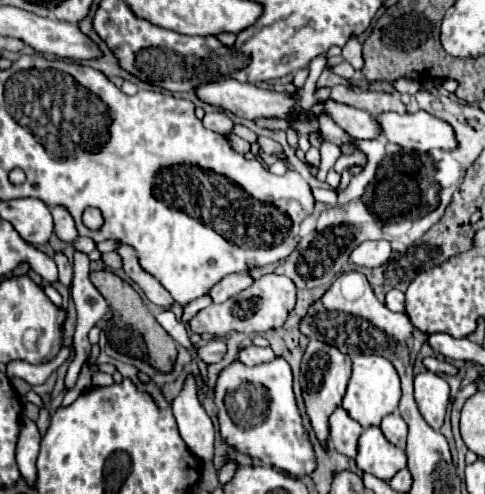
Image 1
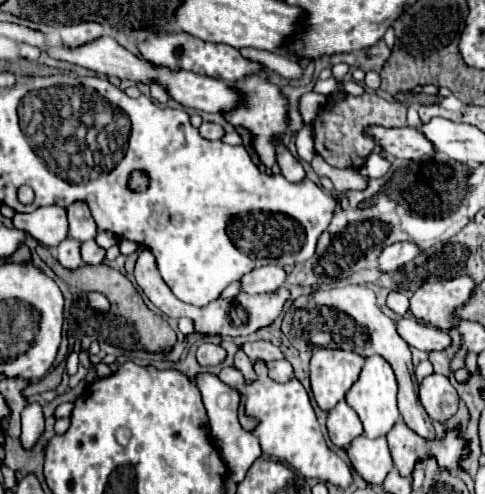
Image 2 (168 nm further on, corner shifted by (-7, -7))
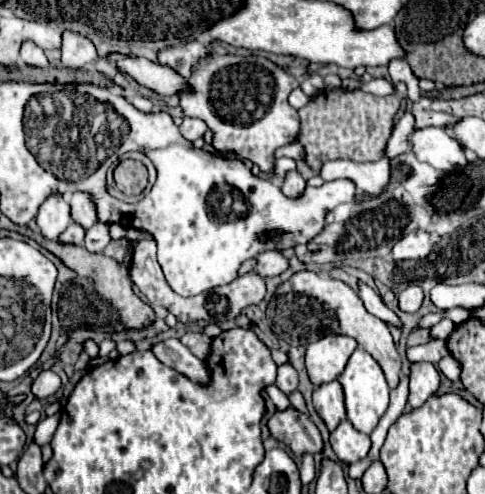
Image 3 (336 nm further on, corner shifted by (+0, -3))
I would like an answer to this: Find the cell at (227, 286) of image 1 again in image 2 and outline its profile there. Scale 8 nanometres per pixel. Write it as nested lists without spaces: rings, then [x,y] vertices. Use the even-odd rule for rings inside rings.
[[[264,265],[258,269],[252,269],[248,275],[242,277],[242,291],[246,293],[268,293],[276,287],[284,285],[286,271],[276,265]]]

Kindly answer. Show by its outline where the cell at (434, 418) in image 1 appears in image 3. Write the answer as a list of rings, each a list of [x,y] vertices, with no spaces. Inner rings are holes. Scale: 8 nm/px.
[[[413,363],[409,381],[409,405],[421,407],[429,397],[439,391],[439,371],[431,363]]]

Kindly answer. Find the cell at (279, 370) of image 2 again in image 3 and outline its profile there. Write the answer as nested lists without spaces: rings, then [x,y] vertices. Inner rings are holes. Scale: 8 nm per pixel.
[[[283,363],[277,367],[277,381],[275,385],[283,391],[283,393],[293,393],[297,389],[297,371],[289,365],[289,363]]]

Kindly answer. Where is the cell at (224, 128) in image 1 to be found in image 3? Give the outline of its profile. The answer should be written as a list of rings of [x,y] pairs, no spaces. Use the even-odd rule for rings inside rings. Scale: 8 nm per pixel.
[[[185,117],[185,119],[183,119],[183,123],[181,123],[181,127],[179,127],[179,131],[185,135],[185,139],[195,141],[195,139],[199,139],[201,135],[205,135],[207,125],[205,125],[205,121],[201,121],[201,119]]]

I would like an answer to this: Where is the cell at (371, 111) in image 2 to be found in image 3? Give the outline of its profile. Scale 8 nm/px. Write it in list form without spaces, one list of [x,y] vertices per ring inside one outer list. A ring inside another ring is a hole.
[[[325,89],[323,93],[315,95],[303,109],[299,109],[299,143],[305,149],[305,163],[311,169],[319,171],[321,163],[327,159],[349,159],[357,163],[379,161],[383,157],[385,143],[391,135],[393,117],[399,107],[401,101],[395,95],[377,97],[359,89]]]

